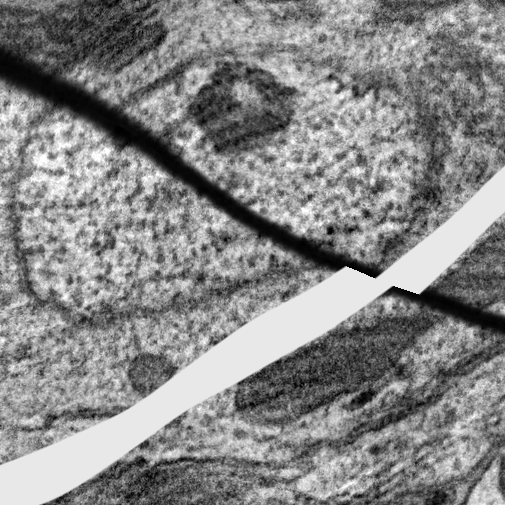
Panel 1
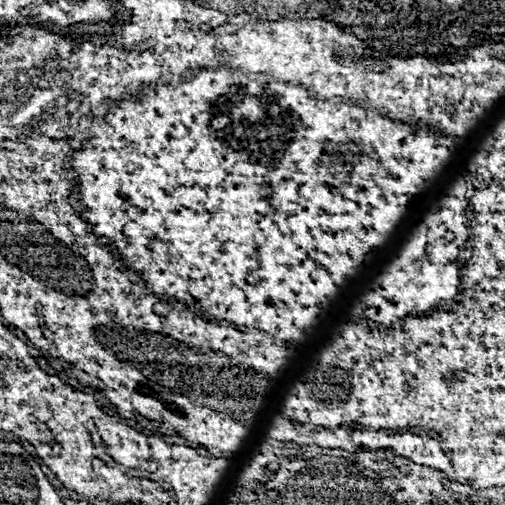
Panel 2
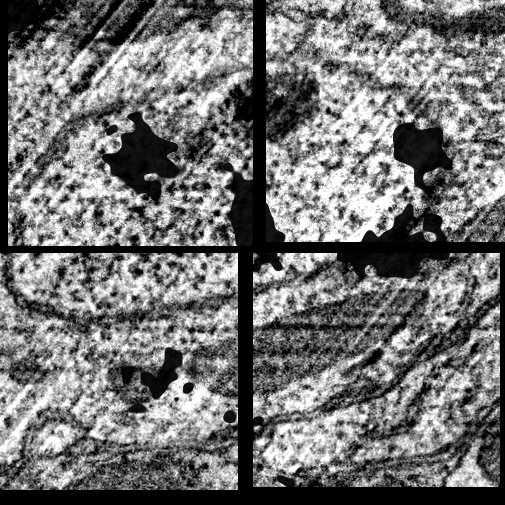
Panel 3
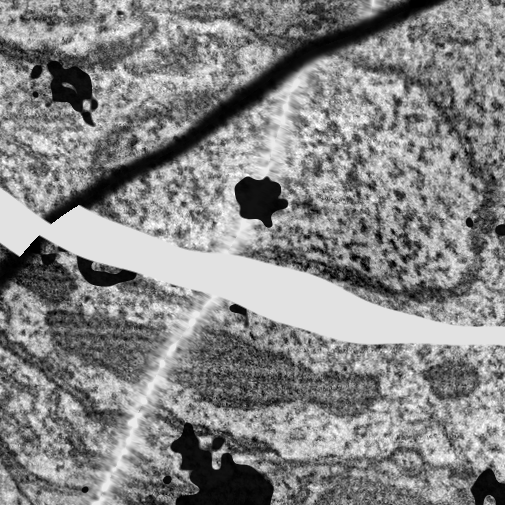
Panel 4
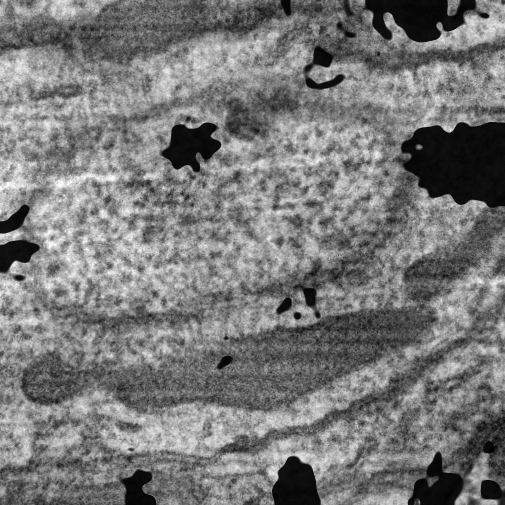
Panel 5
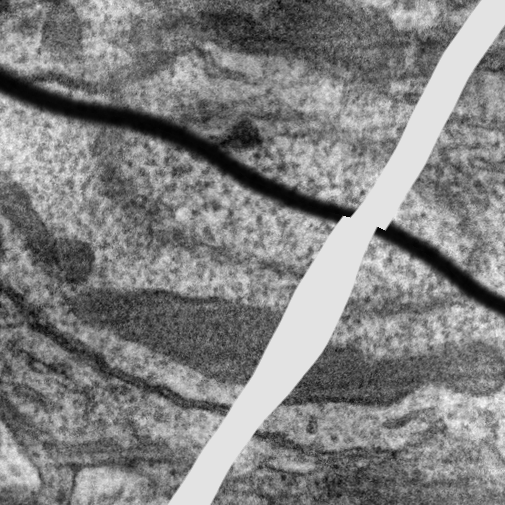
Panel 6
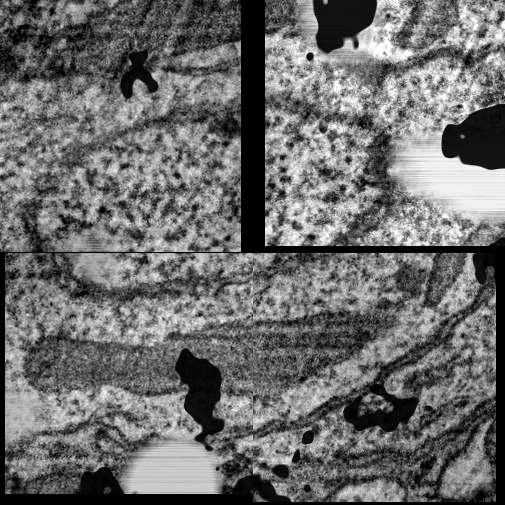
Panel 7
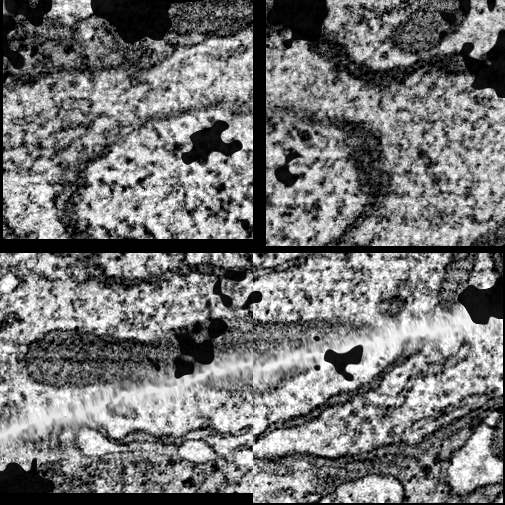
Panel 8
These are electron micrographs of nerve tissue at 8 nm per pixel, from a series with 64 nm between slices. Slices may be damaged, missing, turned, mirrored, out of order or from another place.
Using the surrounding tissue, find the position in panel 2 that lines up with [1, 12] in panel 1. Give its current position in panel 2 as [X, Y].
[500, 2]

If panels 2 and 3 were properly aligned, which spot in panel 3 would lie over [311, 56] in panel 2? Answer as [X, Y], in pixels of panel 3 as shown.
[218, 36]

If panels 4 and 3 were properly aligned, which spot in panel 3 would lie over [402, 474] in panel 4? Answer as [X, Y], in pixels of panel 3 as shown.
[82, 458]

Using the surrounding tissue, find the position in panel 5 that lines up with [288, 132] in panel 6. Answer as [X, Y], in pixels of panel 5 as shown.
[199, 118]

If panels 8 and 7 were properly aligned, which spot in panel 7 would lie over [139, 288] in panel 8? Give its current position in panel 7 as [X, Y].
[136, 291]

